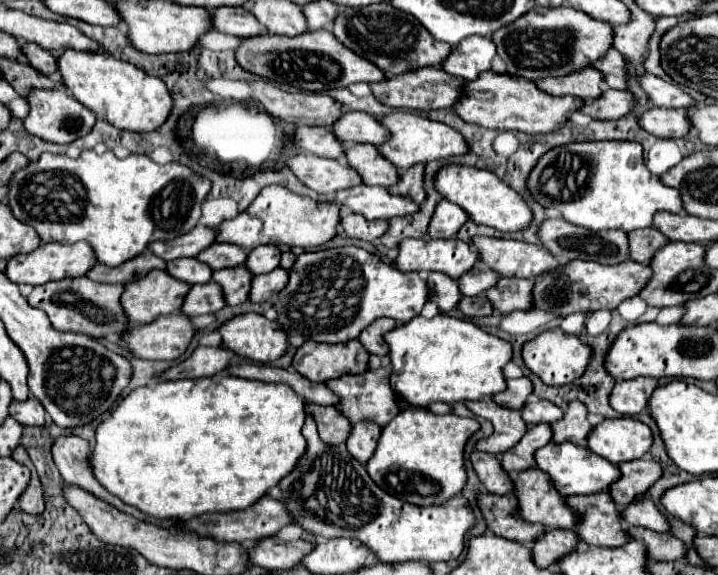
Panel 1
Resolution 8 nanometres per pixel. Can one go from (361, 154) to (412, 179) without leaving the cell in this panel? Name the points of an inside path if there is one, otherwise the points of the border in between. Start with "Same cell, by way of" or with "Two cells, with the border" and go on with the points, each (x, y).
Two cells, with the border (388, 188), (390, 188), (392, 185), (395, 185), (399, 181), (400, 173)

